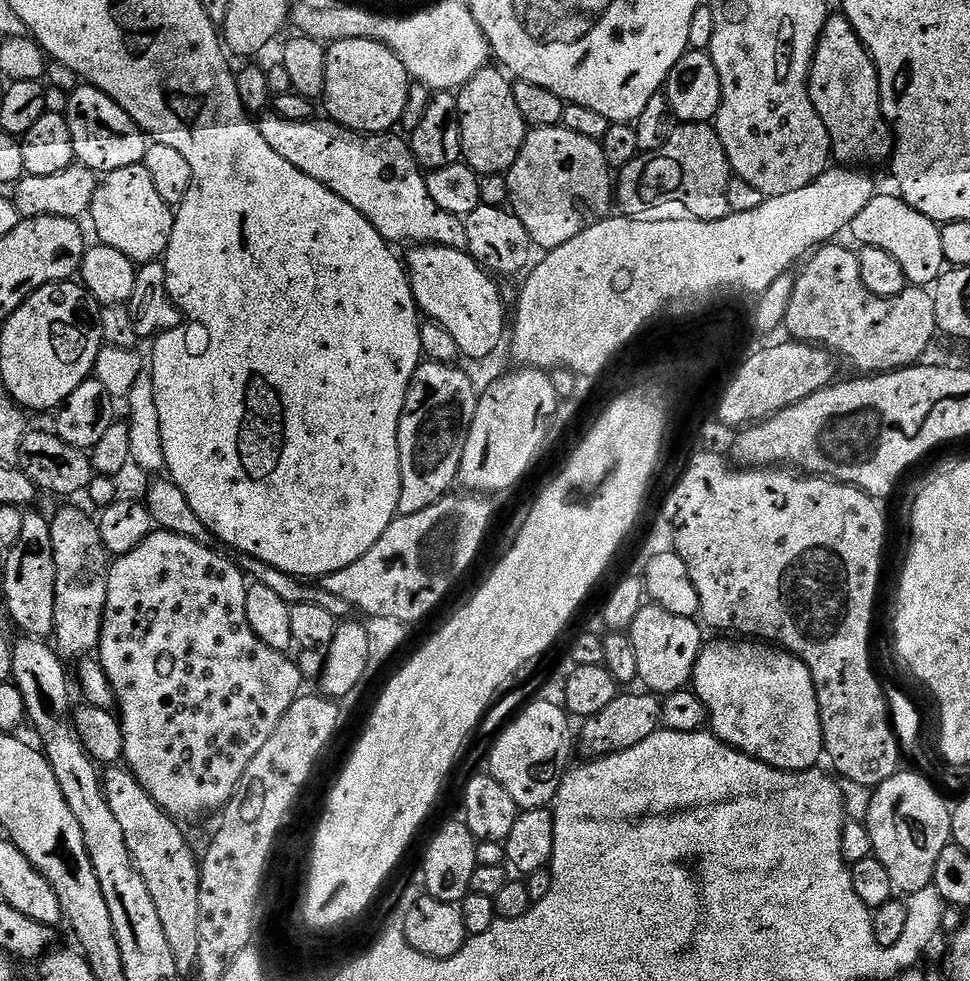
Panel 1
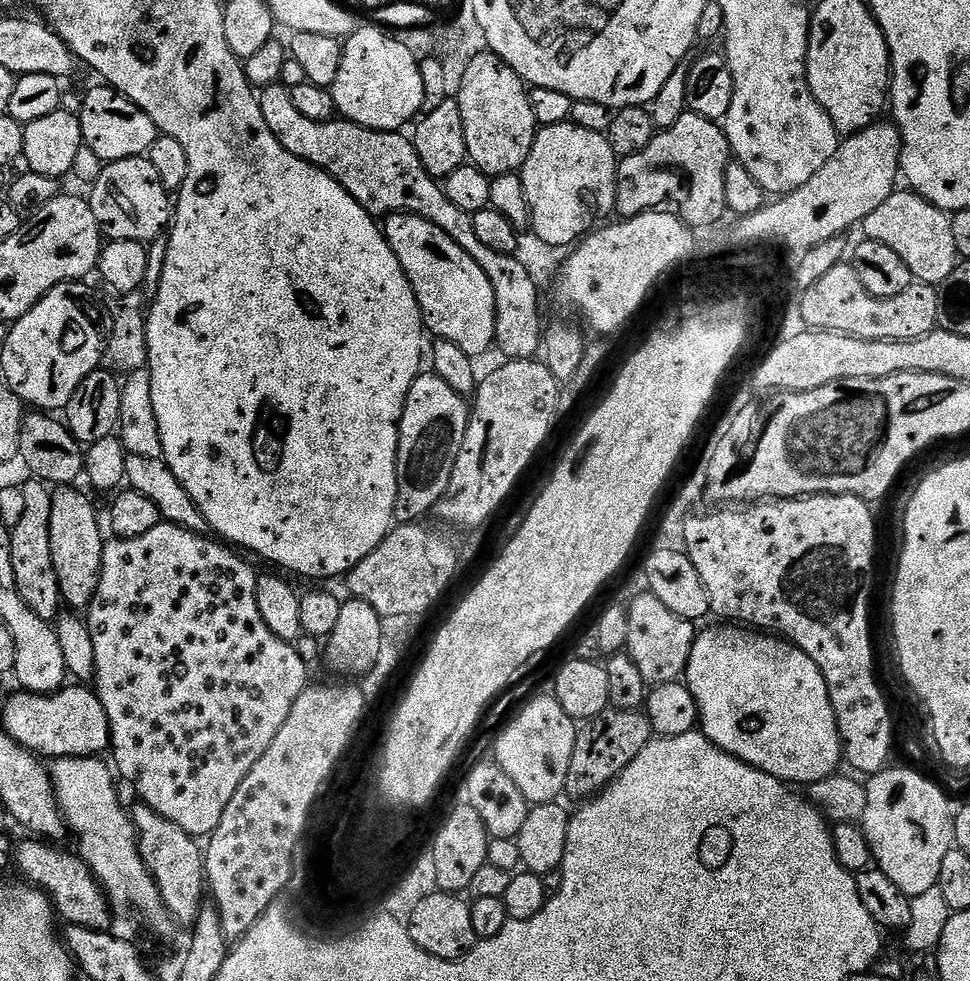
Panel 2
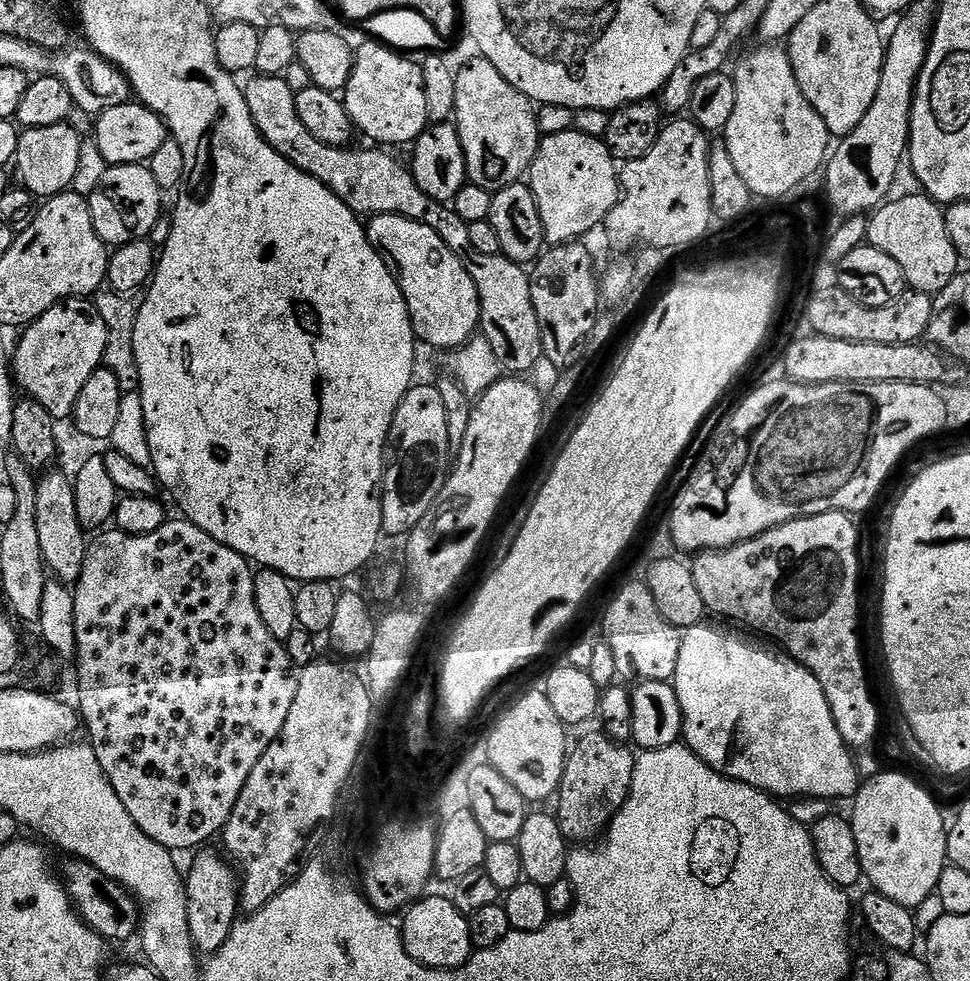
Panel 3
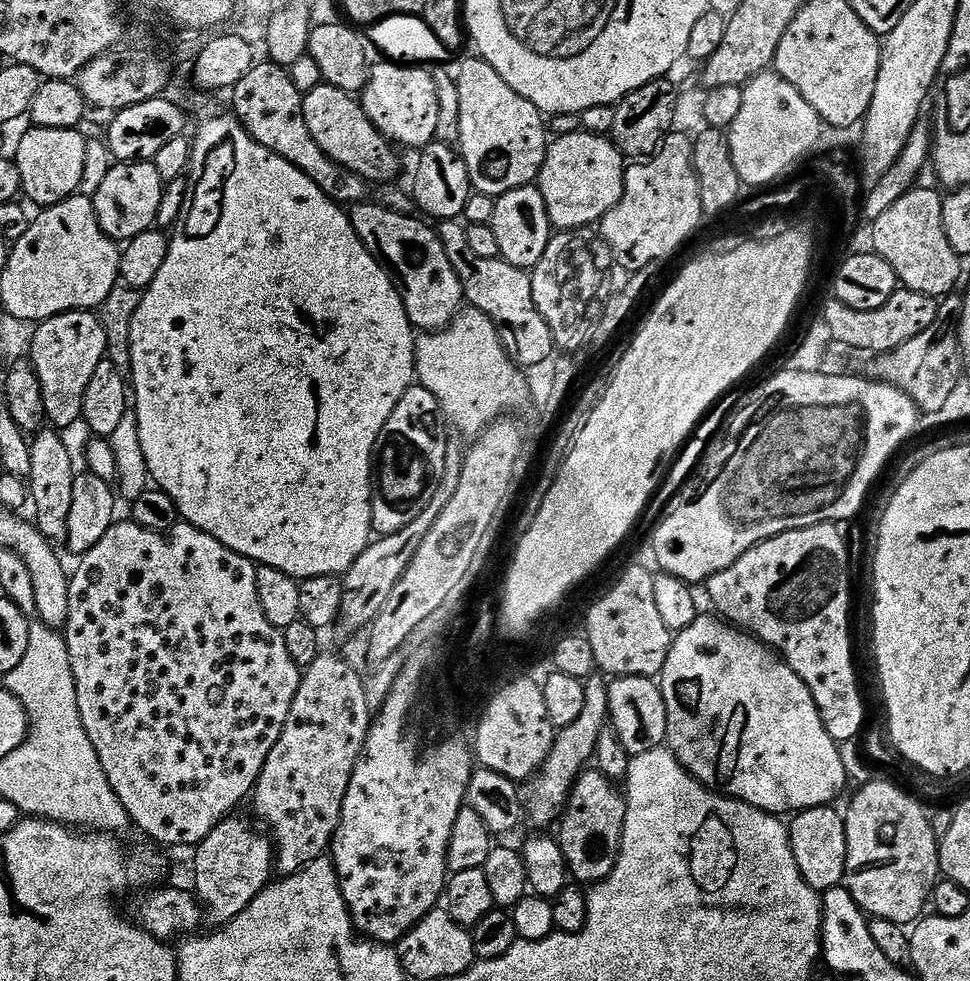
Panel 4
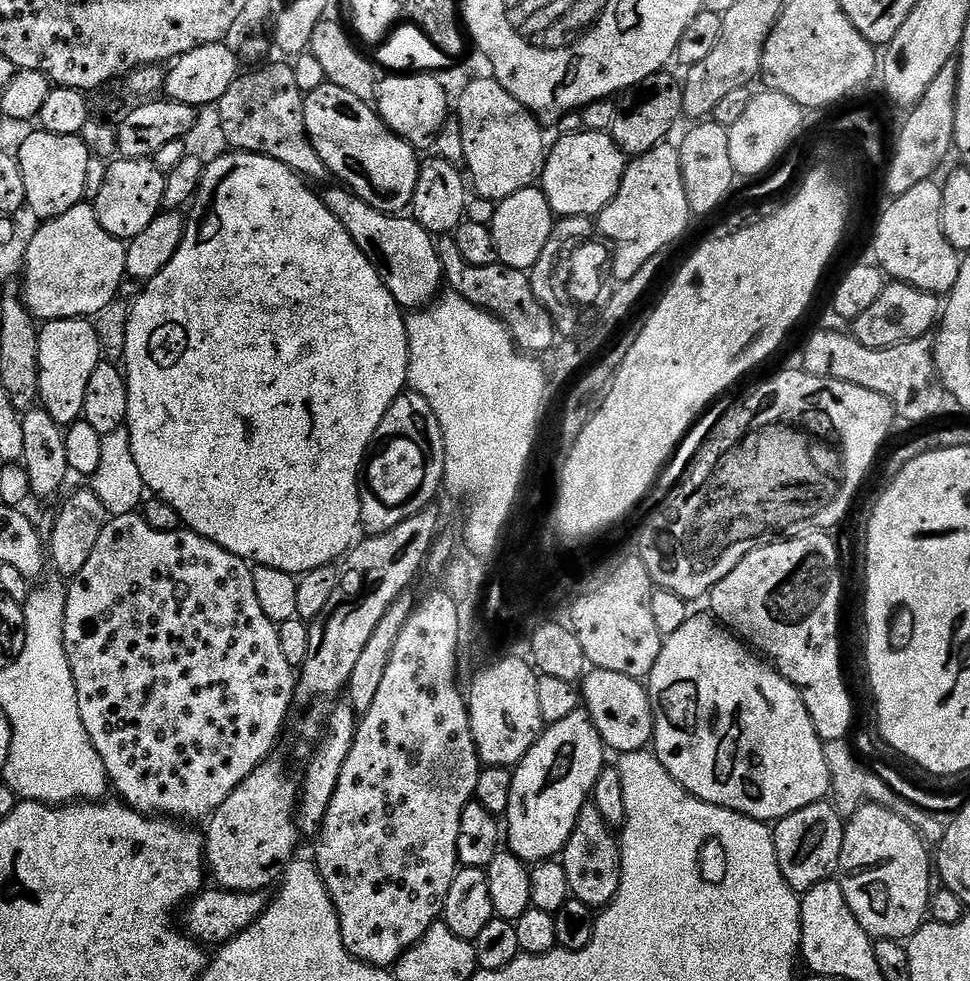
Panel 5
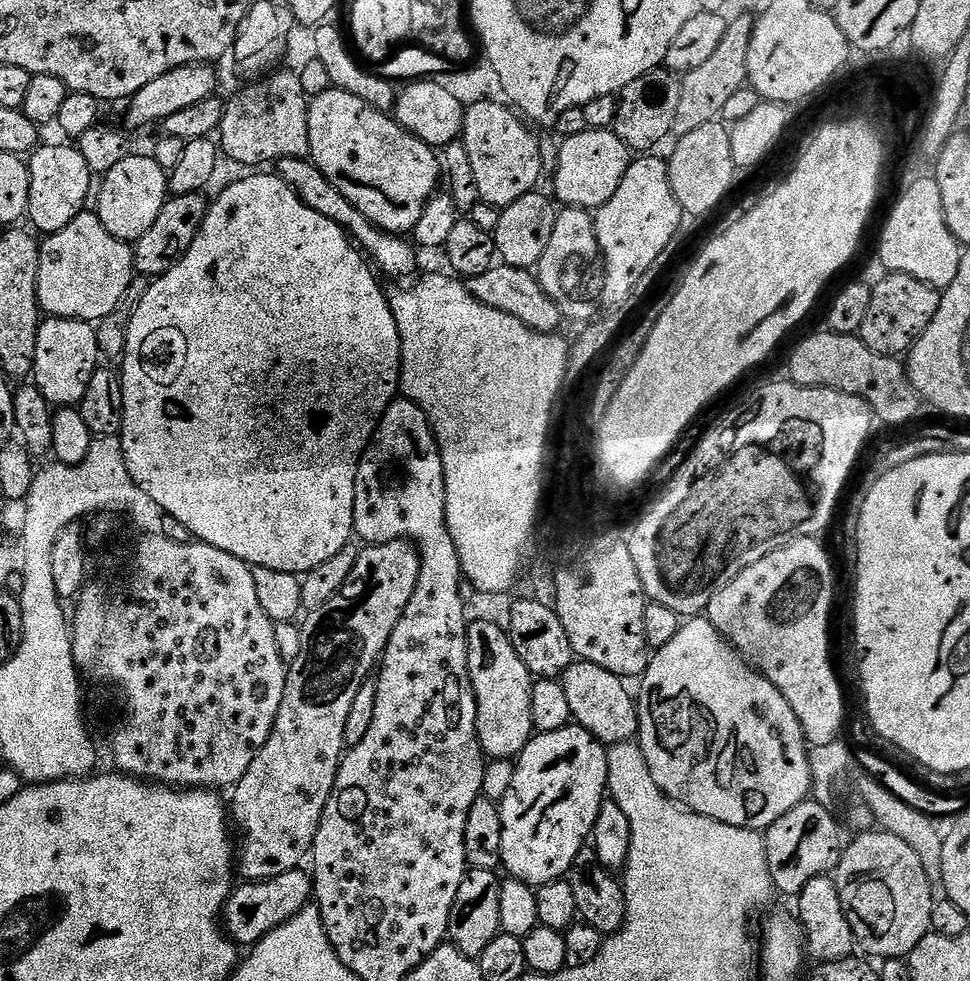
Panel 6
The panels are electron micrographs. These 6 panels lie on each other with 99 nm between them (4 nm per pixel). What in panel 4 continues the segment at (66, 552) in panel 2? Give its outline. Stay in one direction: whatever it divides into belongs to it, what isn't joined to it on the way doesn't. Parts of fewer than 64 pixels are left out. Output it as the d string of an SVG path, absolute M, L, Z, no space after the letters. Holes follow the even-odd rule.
M41 430L30 440L30 474L26 483L30 493L30 512L40 533L53 542L68 539L70 505L74 502L74 482L76 473L71 468L69 451L66 450L60 432Z

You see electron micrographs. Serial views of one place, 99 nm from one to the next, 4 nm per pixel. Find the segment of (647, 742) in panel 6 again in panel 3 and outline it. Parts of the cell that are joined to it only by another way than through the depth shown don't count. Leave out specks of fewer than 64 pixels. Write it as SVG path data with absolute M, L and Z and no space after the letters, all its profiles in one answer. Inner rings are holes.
M711 622L696 624L687 629L680 638L680 653L678 654L674 677L674 687L678 694L678 702L682 706L682 718L684 719L683 743L695 756L702 758L702 762L706 762L706 766L710 766L712 771L719 772L728 780L737 780L743 784L749 784L750 787L762 790L773 798L813 796L816 800L840 800L843 796L855 797L860 790L862 777L857 772L856 761L847 742L842 738L842 734L838 734L838 726L834 722L830 702L826 702L826 694L822 694L822 686L818 682L818 678L814 678L814 674L810 674L810 670L806 670L806 666L802 666L791 656L780 650L775 651L771 652L768 648L759 648L758 645L743 640L736 632L727 632L724 628L715 628Z

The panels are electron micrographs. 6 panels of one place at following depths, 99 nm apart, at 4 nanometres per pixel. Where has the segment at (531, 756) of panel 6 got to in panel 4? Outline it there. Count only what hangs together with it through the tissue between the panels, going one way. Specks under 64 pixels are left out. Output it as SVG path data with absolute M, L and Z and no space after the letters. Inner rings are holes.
M593 674L584 681L586 706L582 706L582 714L574 722L570 722L570 726L557 731L556 741L552 744L546 762L532 777L530 781L532 797L527 797L526 812L530 820L532 816L534 823L548 824L552 819L553 823L563 813L564 806L568 802L568 794L572 791L572 783L580 777L581 772L585 771L587 764L584 763L595 757L599 732L609 723L608 686L609 681L600 674Z

